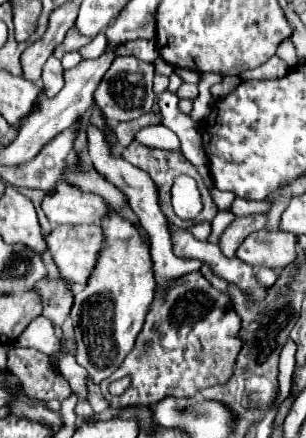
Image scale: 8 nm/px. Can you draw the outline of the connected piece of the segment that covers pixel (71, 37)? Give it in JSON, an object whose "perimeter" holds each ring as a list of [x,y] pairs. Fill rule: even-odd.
{"perimeter":[[[71,28],[71,30],[67,32],[65,40],[55,48],[53,56],[55,56],[55,58],[63,58],[63,54],[67,54],[67,52],[75,52],[75,50],[79,50],[81,46],[85,46],[85,44],[89,44],[89,42],[91,42],[91,38],[79,34],[77,28]]]}

